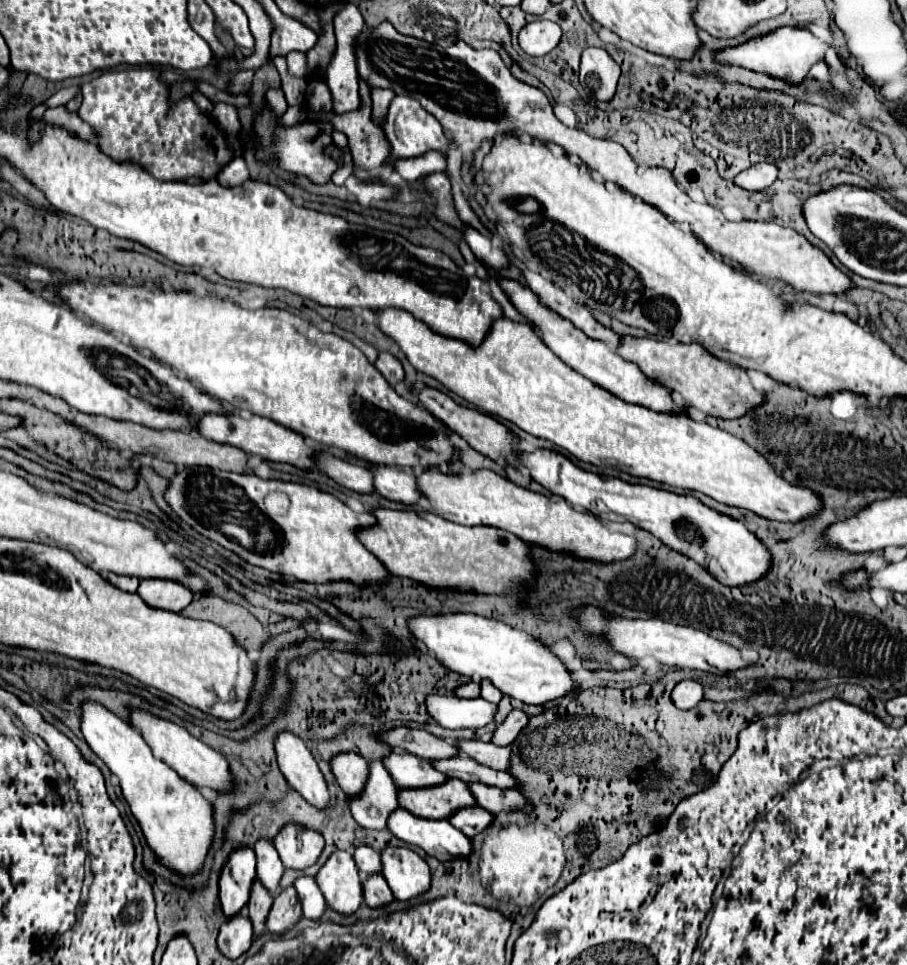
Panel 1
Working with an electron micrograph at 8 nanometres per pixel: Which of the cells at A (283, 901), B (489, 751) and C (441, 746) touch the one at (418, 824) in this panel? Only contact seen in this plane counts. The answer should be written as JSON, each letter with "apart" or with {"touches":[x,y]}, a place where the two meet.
{"A":"apart","B":"apart","C":"apart"}

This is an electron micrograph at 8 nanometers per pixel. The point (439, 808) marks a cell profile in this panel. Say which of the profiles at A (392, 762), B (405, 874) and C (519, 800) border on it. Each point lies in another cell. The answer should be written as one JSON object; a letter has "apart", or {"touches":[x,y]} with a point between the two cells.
{"A":{"touches":[425,786]},"B":"apart","C":{"touches":[472,794]}}

